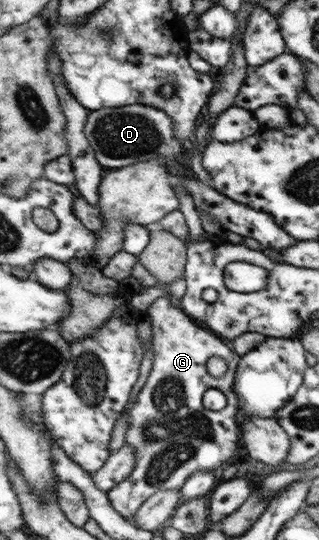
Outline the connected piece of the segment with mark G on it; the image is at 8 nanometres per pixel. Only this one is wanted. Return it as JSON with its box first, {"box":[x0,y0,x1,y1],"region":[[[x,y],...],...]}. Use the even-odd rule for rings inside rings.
{"box":[107,297,240,524],"region":[[[159,297],[154,300],[148,308],[152,323],[151,338],[154,359],[152,371],[142,390],[140,390],[136,403],[130,409],[130,420],[132,425],[126,433],[126,443],[135,450],[136,464],[130,476],[119,485],[111,488],[107,493],[110,504],[116,512],[119,512],[124,519],[134,524],[142,504],[146,502],[155,492],[164,489],[180,489],[193,472],[213,472],[222,466],[224,462],[234,456],[238,448],[238,426],[236,426],[236,408],[239,408],[237,394],[234,392],[234,380],[237,379],[238,360],[240,356],[234,354],[220,338],[212,331],[204,330],[204,327],[196,326],[190,316],[174,306],[170,306],[170,300]],[[211,356],[219,356],[228,362],[228,372],[222,378],[212,378],[206,370],[207,360]],[[217,389],[224,393],[227,398],[227,405],[218,412],[209,412],[202,405],[202,396],[207,390]]]}

